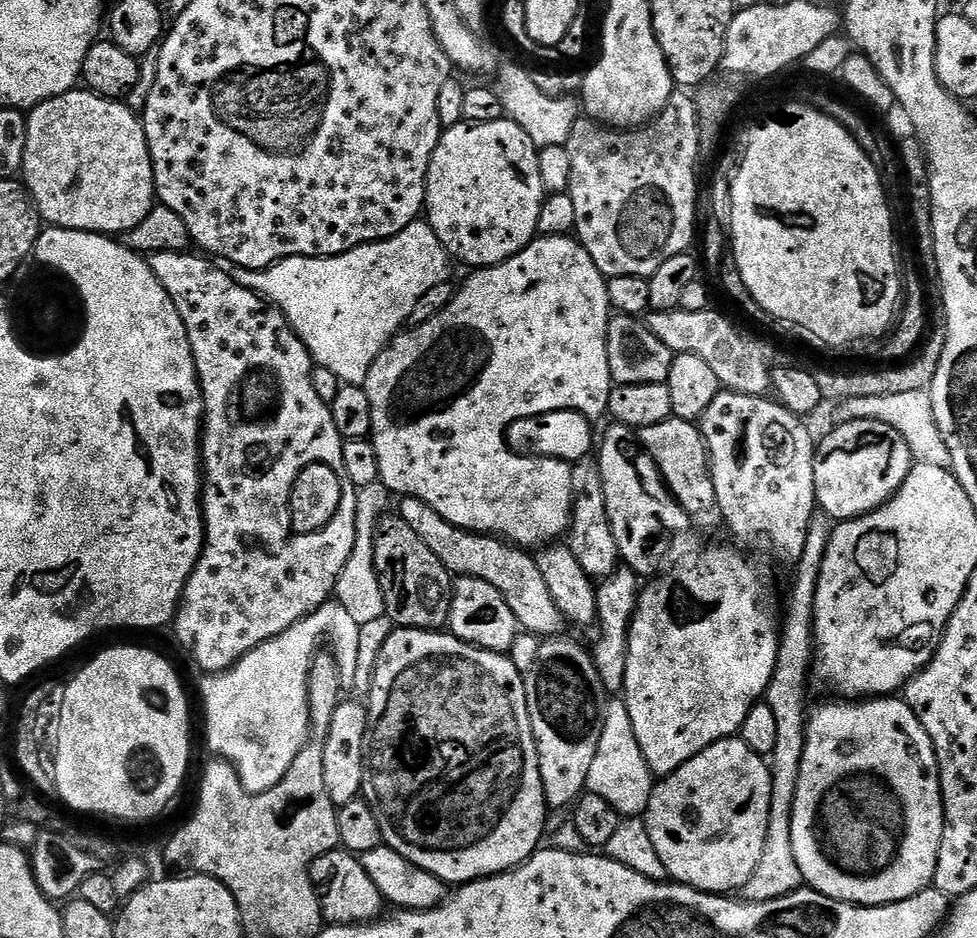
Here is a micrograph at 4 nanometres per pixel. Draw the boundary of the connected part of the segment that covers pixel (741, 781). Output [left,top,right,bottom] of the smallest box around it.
[642,738,772,894]

